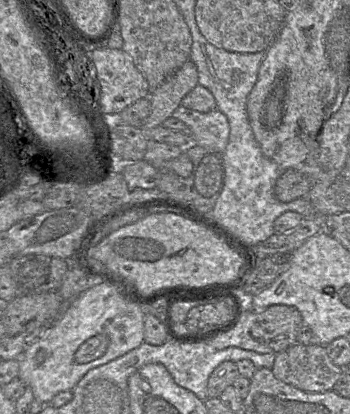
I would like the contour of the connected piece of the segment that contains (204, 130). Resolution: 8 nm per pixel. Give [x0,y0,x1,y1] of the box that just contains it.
[172,106,230,152]

